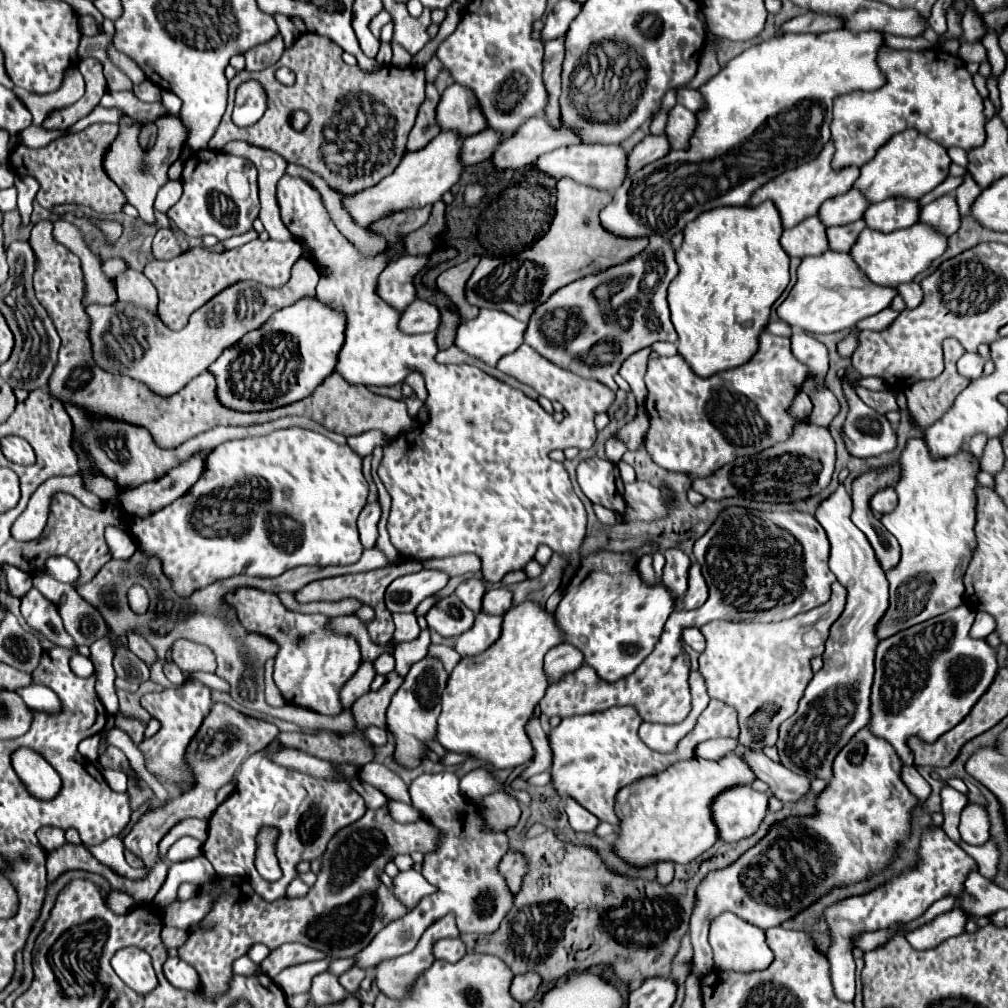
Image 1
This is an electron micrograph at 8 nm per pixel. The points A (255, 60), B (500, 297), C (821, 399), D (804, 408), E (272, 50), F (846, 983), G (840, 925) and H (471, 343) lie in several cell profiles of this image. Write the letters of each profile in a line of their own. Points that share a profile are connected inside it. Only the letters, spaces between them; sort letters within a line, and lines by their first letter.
A E
B
C
D
F G
H

